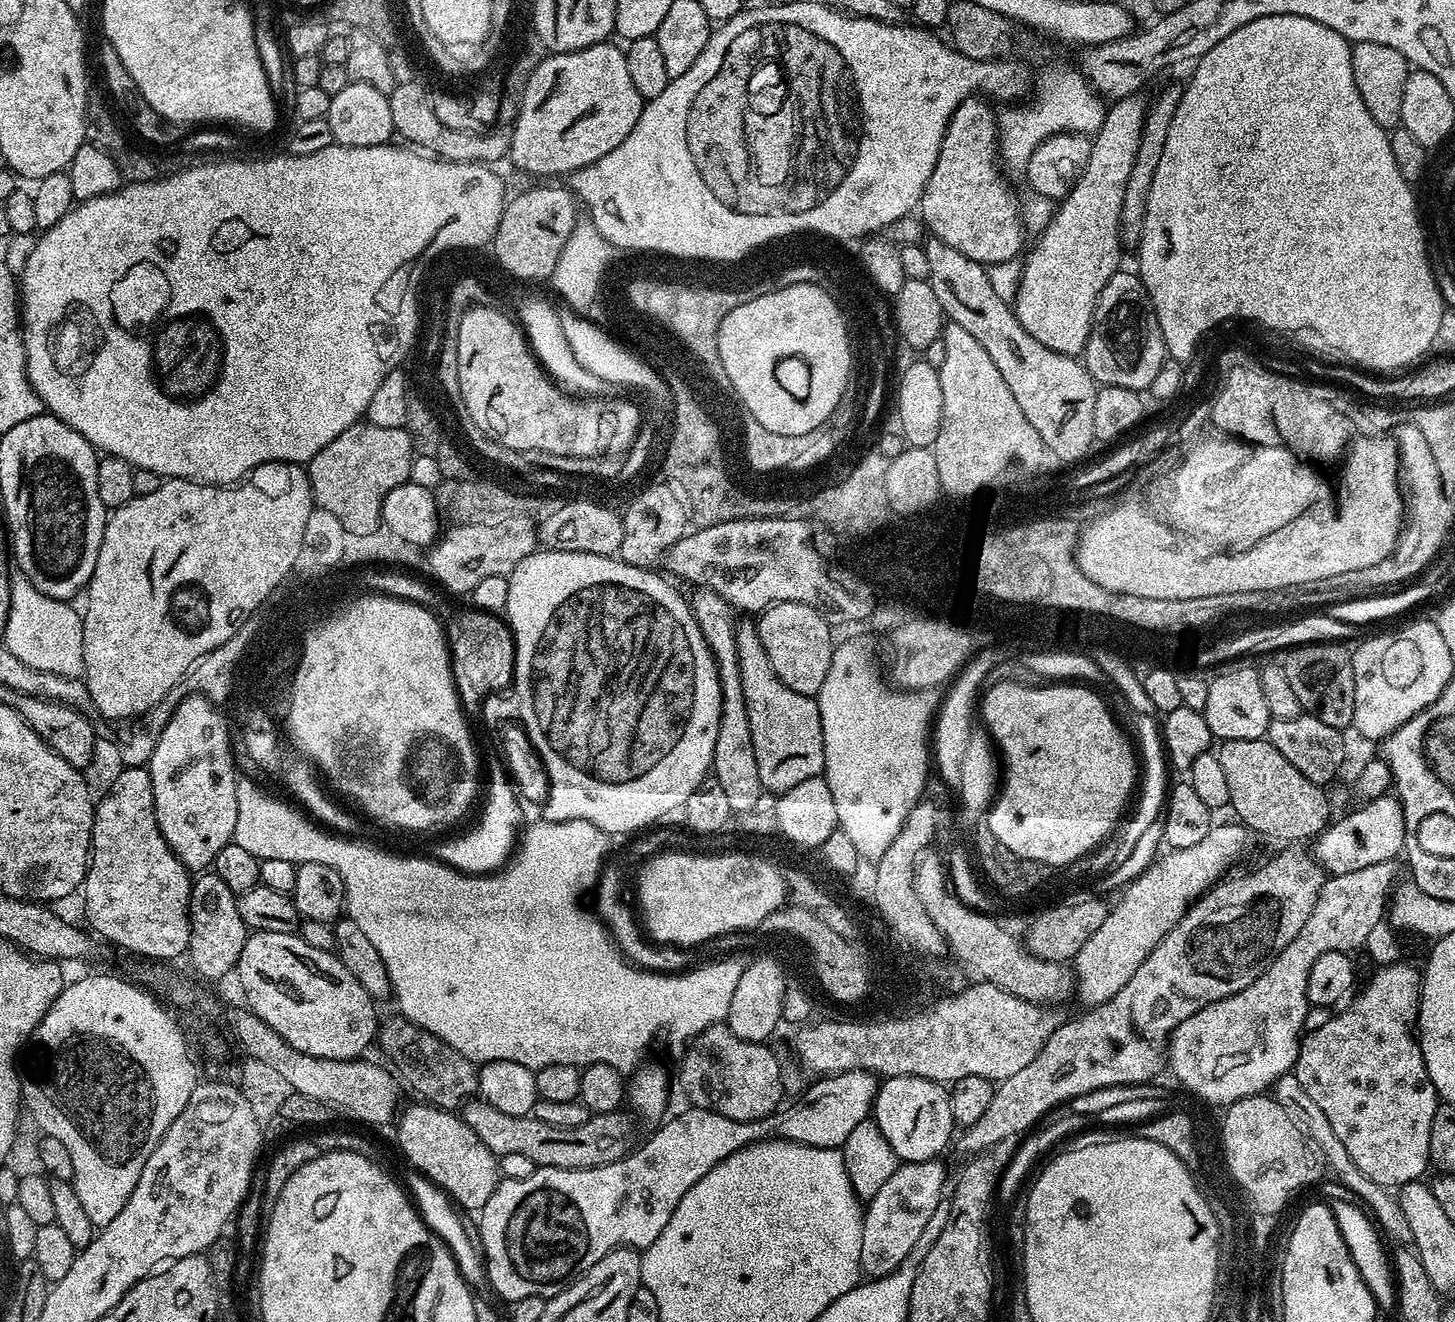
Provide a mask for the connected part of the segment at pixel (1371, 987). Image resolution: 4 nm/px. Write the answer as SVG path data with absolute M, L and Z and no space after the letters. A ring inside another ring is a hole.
M1397 962L1395 964L1386 964L1377 967L1372 977L1364 984L1364 989L1360 993L1357 991L1355 995L1351 997L1352 1005L1349 1006L1345 1012L1337 1011L1332 1015L1328 1022L1320 1030L1314 1030L1313 1032L1307 1033L1300 1041L1300 1053L1296 1059L1296 1066L1294 1069L1294 1074L1298 1078L1298 1082L1302 1082L1302 1090L1306 1090L1306 1094L1310 1094L1310 1098L1314 1098L1314 1103L1322 1110L1322 1114L1326 1114L1326 1119L1330 1121L1330 1127L1334 1129L1334 1134L1338 1134L1338 1139L1342 1141L1342 1146L1346 1146L1346 1154L1350 1154L1350 1158L1354 1158L1354 1166L1358 1166L1358 1170L1362 1170L1362 1174L1366 1174L1366 1178L1370 1178L1370 1182L1378 1182L1382 1187L1389 1190L1399 1190L1404 1184L1409 1184L1415 1180L1421 1179L1425 1174L1424 1171L1429 1171L1430 1161L1428 1155L1430 1154L1430 1126L1434 1126L1434 1114L1436 1113L1438 1107L1438 1097L1436 1091L1434 1090L1434 1082L1430 1082L1430 1074L1426 1070L1426 1062L1422 1058L1422 1050L1420 1049L1420 1042L1418 1039L1418 1017L1420 1014L1420 981L1422 979L1421 973L1416 972L1411 968L1410 965L1404 964L1405 962Z

